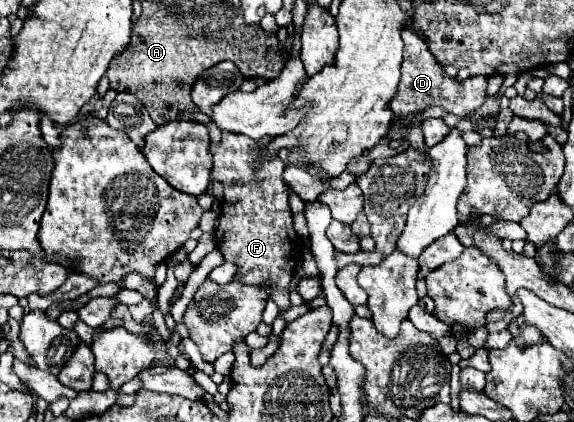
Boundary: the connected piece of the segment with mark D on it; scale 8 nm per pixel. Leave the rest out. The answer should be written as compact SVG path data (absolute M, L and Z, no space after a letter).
M404 28L402 40L404 40L402 78L398 84L398 92L394 94L394 98L388 104L388 108L396 116L408 116L414 112L422 112L428 106L442 106L448 114L464 118L484 104L484 100L486 100L486 78L484 76L470 76L468 80L458 82L456 78L450 78L442 72L436 58L432 58L428 44L424 40L420 40L412 30Z

